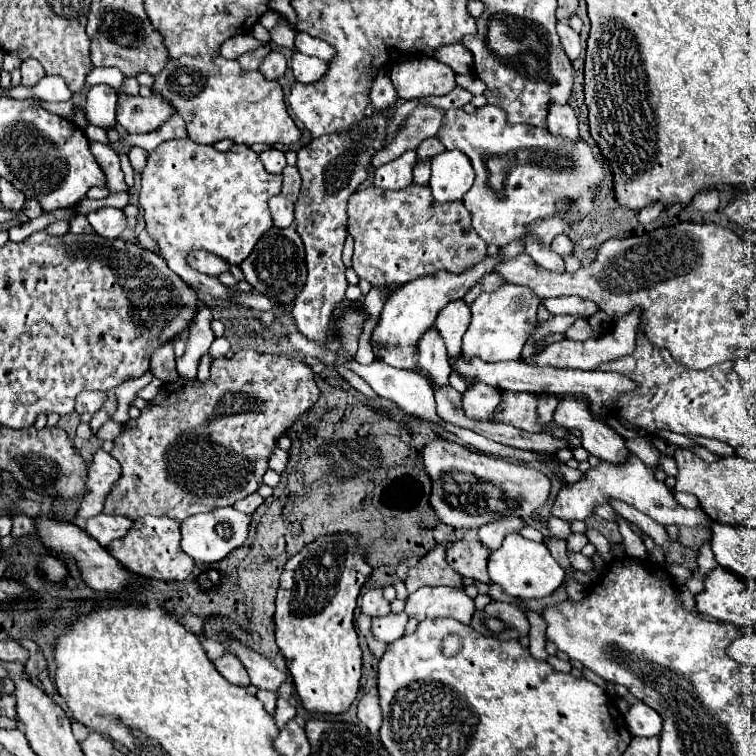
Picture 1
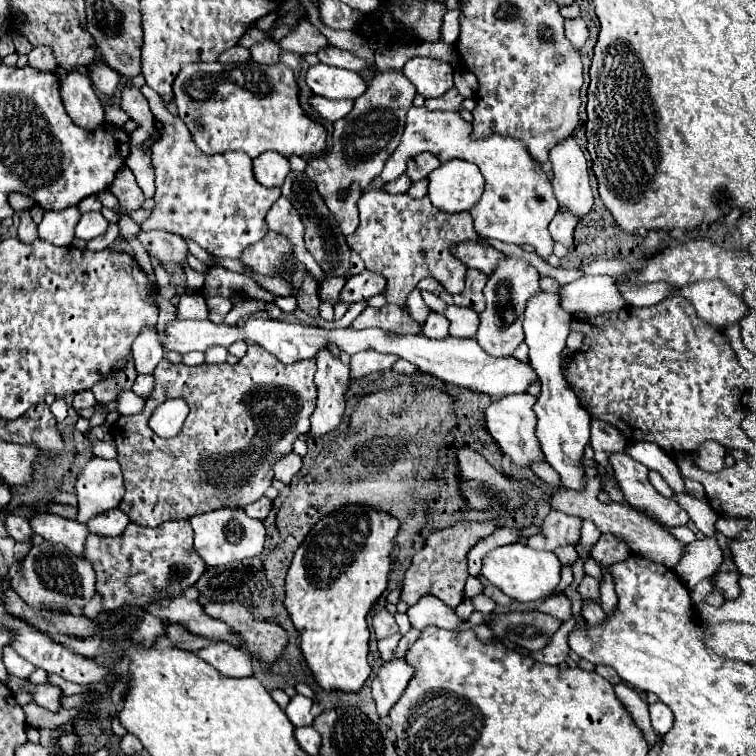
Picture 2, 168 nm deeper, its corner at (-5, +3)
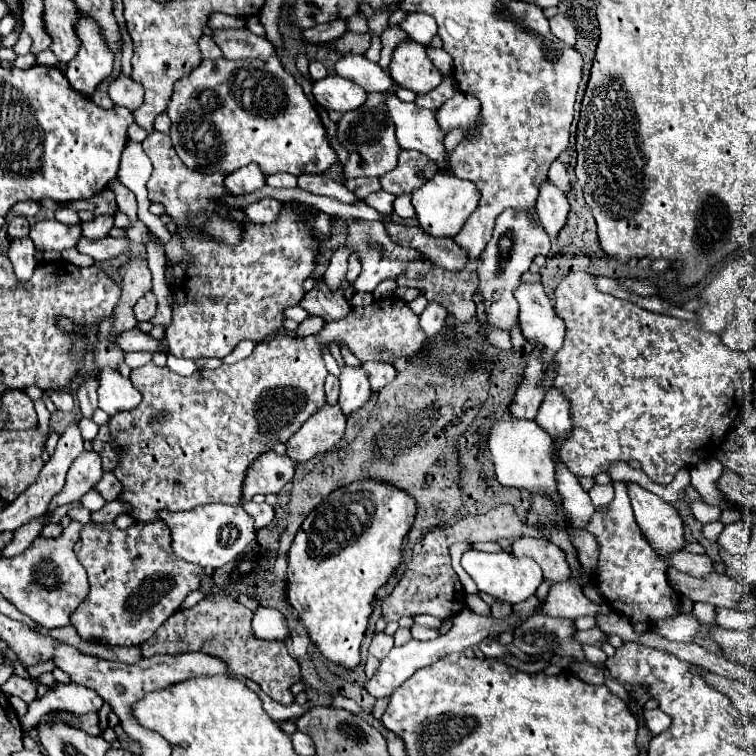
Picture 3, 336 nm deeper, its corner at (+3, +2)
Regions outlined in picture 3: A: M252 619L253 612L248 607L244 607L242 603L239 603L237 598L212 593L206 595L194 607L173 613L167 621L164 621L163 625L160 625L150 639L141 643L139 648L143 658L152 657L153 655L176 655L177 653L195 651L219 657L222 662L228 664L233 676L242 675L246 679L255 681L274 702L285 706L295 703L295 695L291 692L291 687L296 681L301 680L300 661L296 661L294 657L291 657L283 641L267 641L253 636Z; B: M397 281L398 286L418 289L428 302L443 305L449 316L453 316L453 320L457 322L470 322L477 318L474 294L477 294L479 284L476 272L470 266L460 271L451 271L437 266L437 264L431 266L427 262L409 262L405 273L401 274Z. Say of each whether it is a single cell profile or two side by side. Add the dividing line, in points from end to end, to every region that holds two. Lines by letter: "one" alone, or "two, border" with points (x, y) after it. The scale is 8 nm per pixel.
A: one
B: one

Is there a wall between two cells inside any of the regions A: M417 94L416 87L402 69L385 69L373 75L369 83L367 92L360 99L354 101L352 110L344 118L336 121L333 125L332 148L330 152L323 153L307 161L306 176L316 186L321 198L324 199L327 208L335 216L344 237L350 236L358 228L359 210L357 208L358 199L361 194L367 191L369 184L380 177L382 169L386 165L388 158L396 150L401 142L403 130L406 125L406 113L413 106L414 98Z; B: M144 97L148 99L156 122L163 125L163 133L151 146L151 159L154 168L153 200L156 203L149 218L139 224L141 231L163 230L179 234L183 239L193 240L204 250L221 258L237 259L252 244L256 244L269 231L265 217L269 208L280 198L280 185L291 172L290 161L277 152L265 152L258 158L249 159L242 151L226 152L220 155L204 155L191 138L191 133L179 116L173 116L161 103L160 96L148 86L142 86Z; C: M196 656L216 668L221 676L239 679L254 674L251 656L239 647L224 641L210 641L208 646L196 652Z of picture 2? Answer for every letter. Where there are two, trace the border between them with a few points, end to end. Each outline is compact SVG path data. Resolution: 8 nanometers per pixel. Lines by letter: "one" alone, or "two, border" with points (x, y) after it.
A: one
B: two, border (252, 160), (252, 177), (266, 187), (278, 187)
C: one

